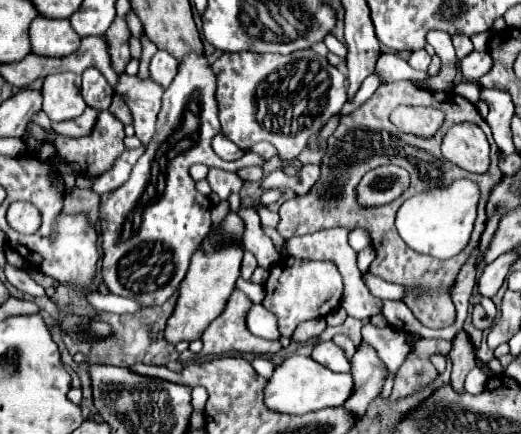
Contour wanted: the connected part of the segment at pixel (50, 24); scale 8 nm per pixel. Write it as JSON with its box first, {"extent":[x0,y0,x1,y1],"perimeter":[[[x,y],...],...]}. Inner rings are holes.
{"extent":[30,17,80,57],"perimeter":[[[36,17],[30,29],[32,53],[44,57],[66,57],[80,47],[80,35],[72,29],[70,19]]]}

